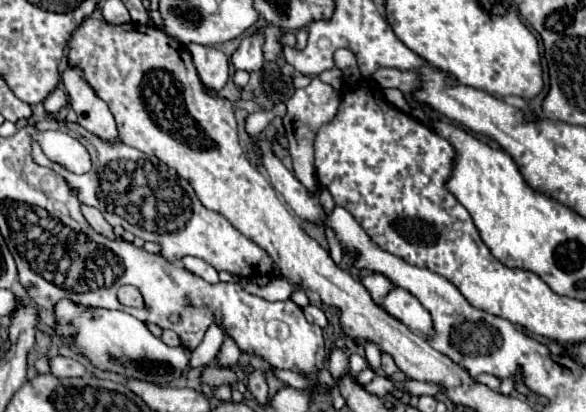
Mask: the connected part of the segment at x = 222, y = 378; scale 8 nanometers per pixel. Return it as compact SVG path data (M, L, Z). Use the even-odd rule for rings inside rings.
M212 365L202 373L202 381L210 387L220 387L220 385L236 385L238 377L230 369L218 369L216 365Z

